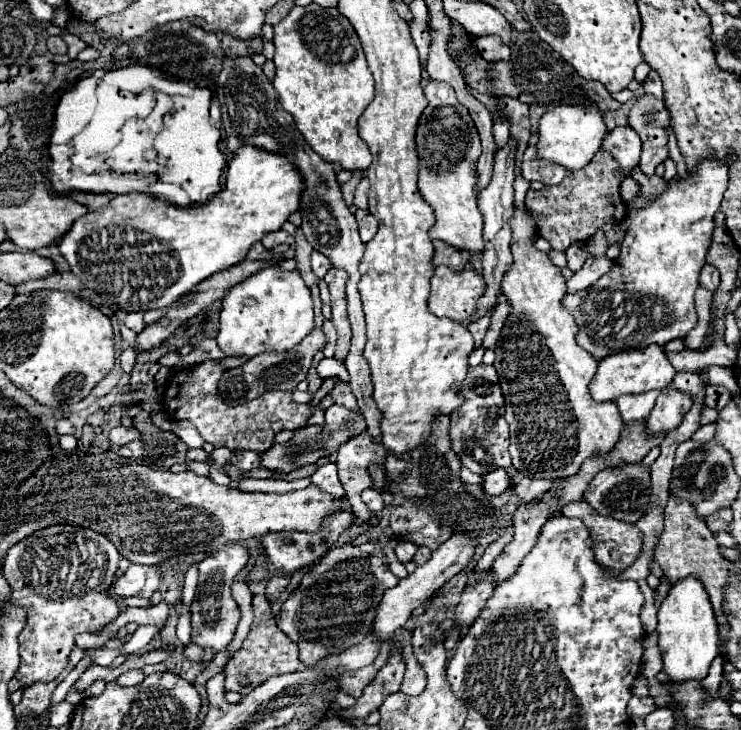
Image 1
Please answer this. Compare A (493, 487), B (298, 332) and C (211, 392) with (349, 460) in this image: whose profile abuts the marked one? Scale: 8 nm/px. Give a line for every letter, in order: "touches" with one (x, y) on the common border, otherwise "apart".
A: apart
B: apart
C: apart

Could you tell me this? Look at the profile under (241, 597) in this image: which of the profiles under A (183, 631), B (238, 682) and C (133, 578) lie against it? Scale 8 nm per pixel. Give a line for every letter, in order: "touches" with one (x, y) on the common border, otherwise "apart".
A: apart
B: touches (249, 628)
C: apart

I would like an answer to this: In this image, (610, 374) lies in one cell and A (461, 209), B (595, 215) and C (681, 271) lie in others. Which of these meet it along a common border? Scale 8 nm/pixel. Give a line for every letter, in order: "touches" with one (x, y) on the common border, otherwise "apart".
A: apart
B: apart
C: touches (631, 350)

